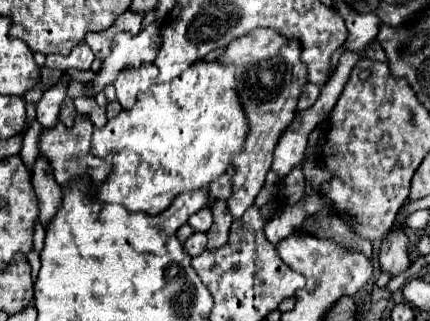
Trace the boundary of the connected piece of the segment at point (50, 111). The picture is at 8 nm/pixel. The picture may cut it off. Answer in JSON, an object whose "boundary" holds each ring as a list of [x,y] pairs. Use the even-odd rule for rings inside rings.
{"boundary":[[[58,82],[44,92],[42,100],[36,106],[36,120],[42,124],[42,128],[50,128],[58,124],[58,110],[60,110],[62,100],[66,98],[66,88],[68,84]]]}

